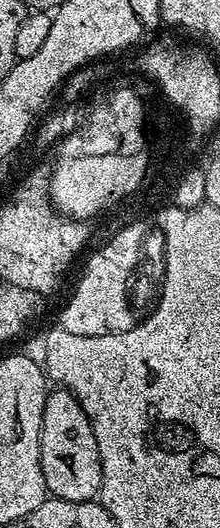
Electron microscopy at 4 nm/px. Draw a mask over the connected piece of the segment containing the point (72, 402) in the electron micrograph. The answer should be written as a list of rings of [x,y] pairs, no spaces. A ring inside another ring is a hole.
[[[63,386],[49,391],[44,399],[40,431],[40,465],[49,497],[70,502],[96,500],[99,497],[102,486],[102,462],[92,423],[73,392]]]

